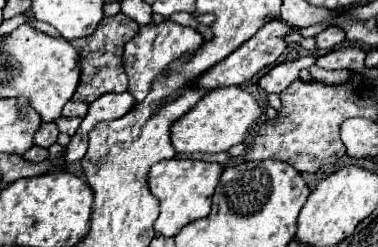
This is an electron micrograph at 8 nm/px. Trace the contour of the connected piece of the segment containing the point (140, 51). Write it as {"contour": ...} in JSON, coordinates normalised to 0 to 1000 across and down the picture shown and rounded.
{"contour":[[[434,77],[418,97],[381,97],[365,113],[365,138],[339,162],[339,186],[328,194],[328,283],[339,308],[339,372],[360,397],[360,413],[376,413],[392,372],[397,372],[397,340],[413,324],[413,308],[466,235],[519,202],[529,178],[540,170],[540,154],[529,146],[524,121],[513,113],[487,113],[450,77]]]}

